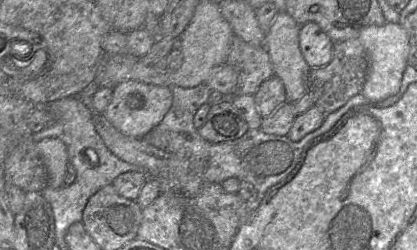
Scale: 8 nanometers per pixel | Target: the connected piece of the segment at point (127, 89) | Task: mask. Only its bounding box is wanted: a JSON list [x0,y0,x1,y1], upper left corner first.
[103,80,173,138]

